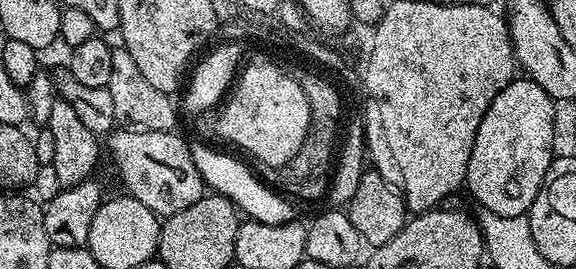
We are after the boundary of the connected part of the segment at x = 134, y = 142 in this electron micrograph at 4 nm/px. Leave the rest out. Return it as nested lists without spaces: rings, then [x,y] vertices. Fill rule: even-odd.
[[[128,128],[114,129],[107,138],[107,154],[117,165],[117,174],[126,186],[128,197],[147,204],[151,212],[168,216],[183,211],[207,194],[207,187],[189,151],[190,143],[173,130],[147,132]]]

